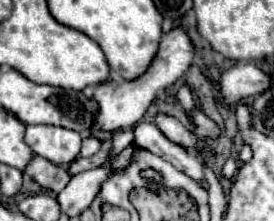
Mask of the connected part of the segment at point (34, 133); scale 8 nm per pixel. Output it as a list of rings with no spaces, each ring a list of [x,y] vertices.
[[[28,125],[24,141],[36,155],[56,165],[72,163],[78,157],[82,143],[76,131],[54,125]]]

